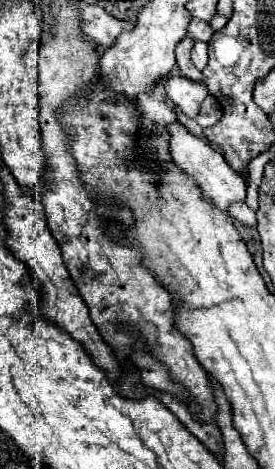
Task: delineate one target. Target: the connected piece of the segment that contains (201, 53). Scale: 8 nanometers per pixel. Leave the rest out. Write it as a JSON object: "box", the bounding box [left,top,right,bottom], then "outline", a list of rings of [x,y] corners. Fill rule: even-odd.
{"box":[192,42,208,70],"outline":[[[194,42],[194,48],[192,48],[192,62],[198,70],[204,70],[206,64],[208,64],[208,44],[206,42]]]}

